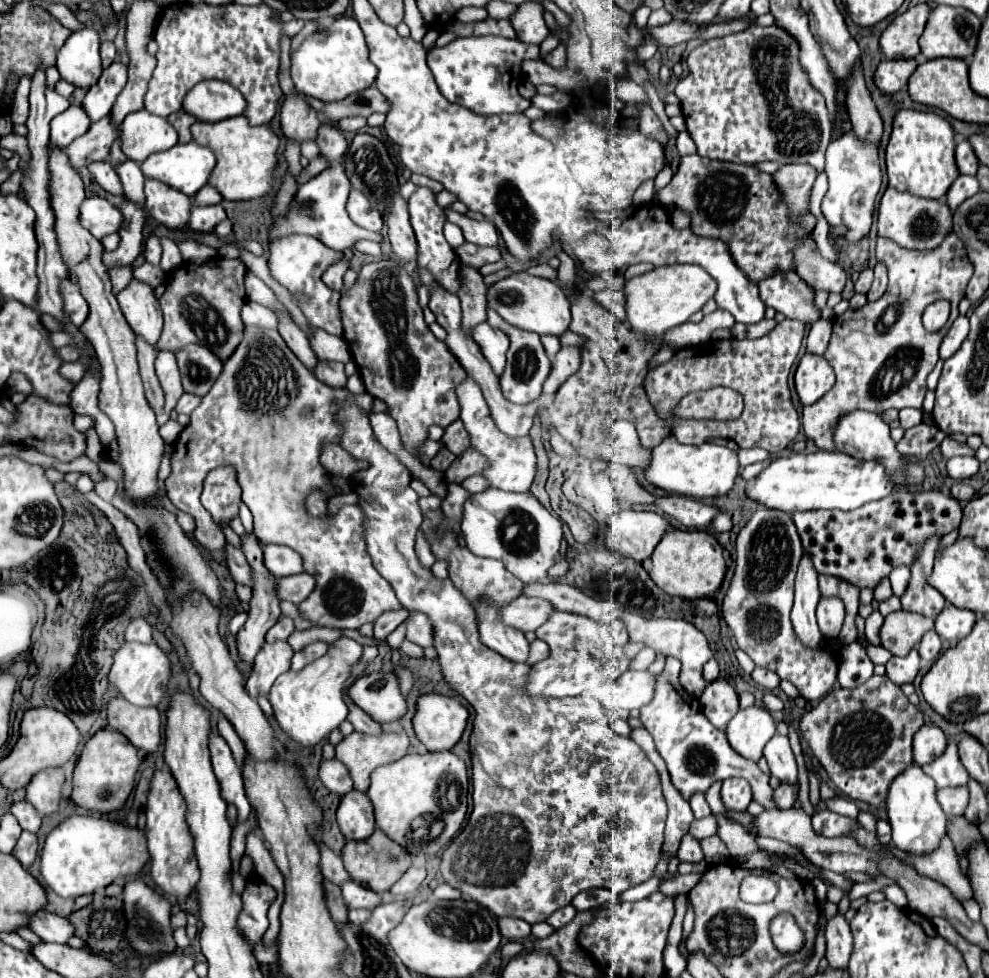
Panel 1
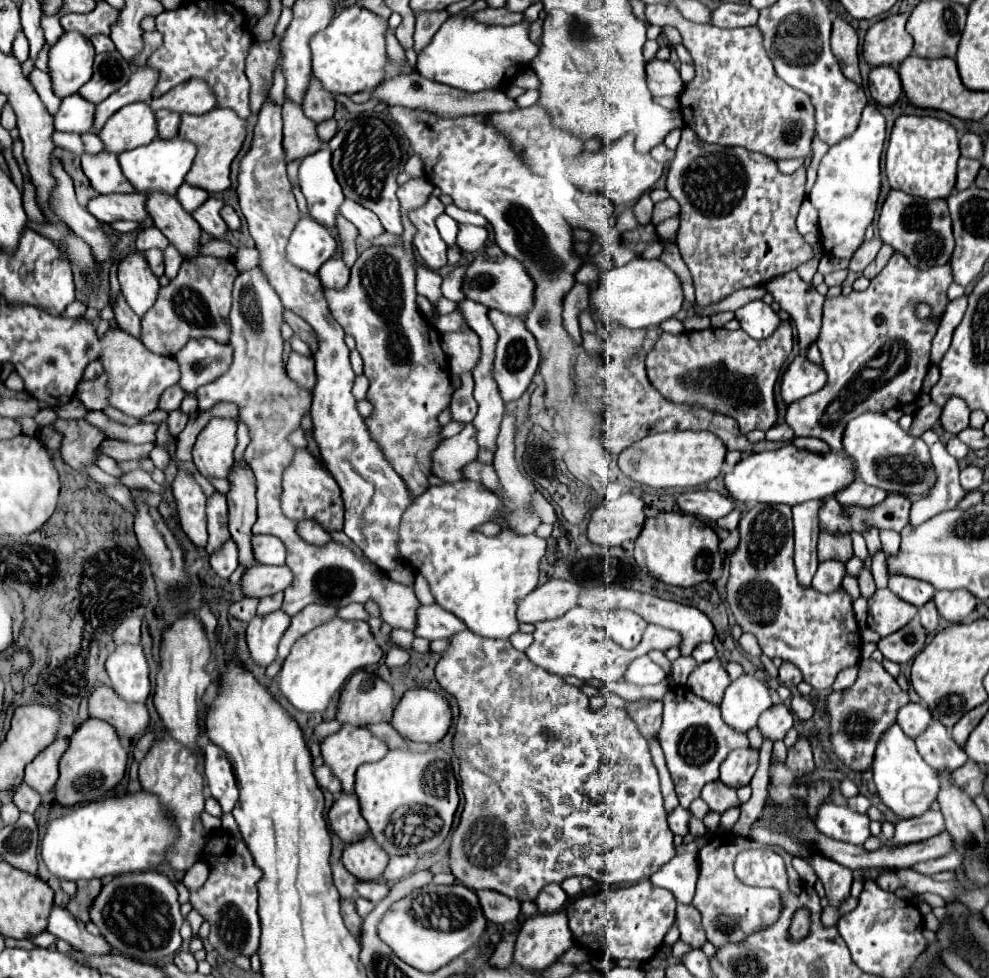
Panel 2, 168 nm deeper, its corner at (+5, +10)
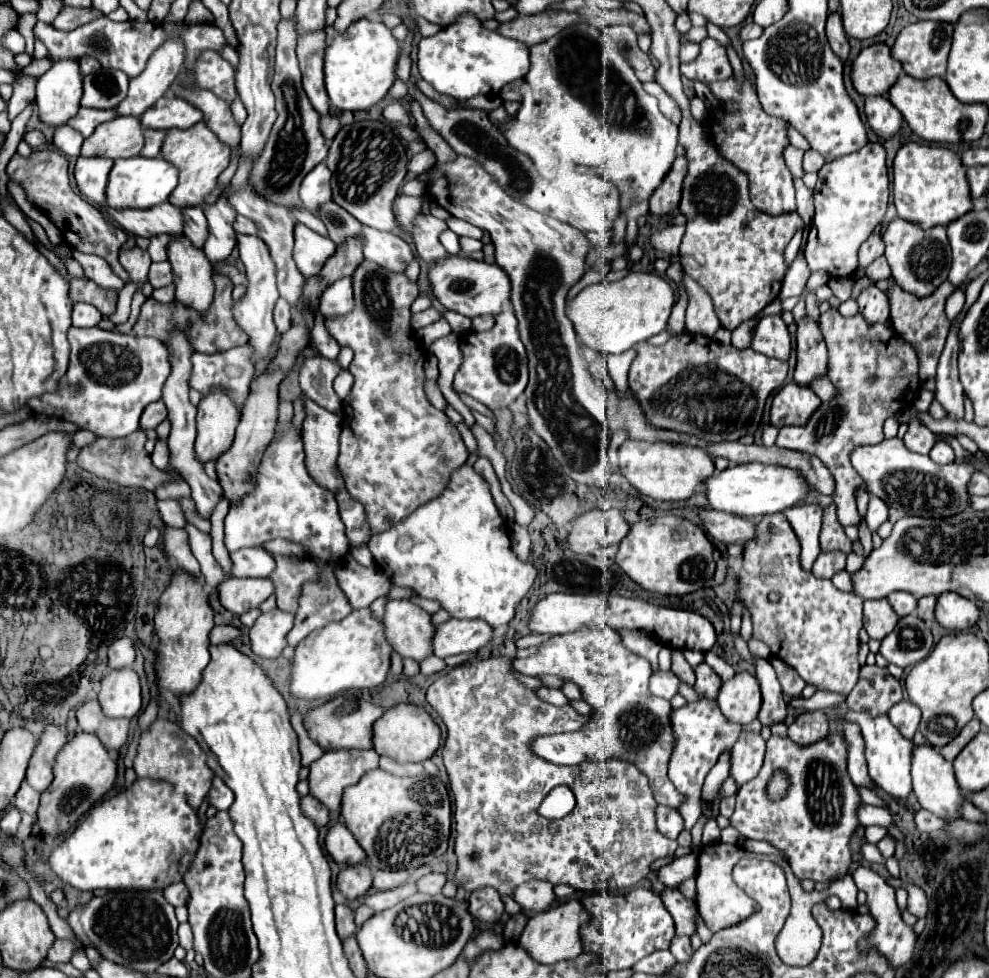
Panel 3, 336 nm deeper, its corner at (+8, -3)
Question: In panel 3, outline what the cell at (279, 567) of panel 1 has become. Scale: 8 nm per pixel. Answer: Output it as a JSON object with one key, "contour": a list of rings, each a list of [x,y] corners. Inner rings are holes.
{"contour":[[[262,547],[238,549],[236,553],[230,553],[230,557],[234,561],[234,577],[270,577],[270,573],[276,569],[274,557]]]}

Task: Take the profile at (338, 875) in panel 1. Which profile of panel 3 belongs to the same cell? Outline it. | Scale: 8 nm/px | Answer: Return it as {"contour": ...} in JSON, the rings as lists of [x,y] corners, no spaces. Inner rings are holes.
{"contour":[[[346,903],[336,905],[336,931],[338,931],[340,939],[346,939],[356,931],[354,911]]]}

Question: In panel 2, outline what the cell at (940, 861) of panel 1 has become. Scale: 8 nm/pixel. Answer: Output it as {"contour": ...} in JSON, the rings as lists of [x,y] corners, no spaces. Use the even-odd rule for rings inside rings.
{"contour":[[[927,810],[921,816],[899,820],[895,826],[895,838],[891,842],[885,842],[885,846],[921,842],[921,840],[927,840],[931,836],[937,836],[943,828],[945,828],[943,814],[939,810]]]}

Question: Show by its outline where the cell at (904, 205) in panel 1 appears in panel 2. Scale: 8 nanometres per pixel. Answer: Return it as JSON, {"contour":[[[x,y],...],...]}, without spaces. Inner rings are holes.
{"contour":[[[891,190],[883,204],[883,210],[879,216],[879,236],[885,244],[893,246],[895,252],[903,254],[919,270],[947,264],[955,248],[947,202],[945,200],[921,200],[921,198],[915,198],[905,192],[897,192],[897,190]]]}

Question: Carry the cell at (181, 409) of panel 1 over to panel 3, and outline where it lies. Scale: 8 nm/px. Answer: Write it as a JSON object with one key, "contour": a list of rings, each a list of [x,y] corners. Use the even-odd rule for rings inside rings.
{"contour":[[[164,401],[150,403],[150,405],[144,409],[144,413],[142,413],[140,427],[142,427],[142,429],[156,429],[166,417],[168,417],[168,411],[166,411]]]}

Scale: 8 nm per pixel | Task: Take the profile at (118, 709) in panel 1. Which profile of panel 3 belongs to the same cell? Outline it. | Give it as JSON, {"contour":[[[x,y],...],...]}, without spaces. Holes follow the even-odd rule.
{"contour":[[[86,701],[78,711],[78,725],[84,733],[96,735],[106,749],[118,751],[130,733],[130,719],[110,719],[102,713],[98,701]]]}

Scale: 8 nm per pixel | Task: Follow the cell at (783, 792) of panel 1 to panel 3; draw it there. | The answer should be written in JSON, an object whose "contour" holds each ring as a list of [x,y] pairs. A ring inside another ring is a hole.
{"contour":[[[814,711],[814,713],[806,713],[802,717],[798,717],[790,727],[788,727],[788,737],[806,747],[812,745],[816,741],[820,741],[822,737],[828,737],[828,717],[822,711]]]}

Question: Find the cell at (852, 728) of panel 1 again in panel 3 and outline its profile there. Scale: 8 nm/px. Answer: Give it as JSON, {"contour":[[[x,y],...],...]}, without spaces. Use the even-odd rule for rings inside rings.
{"contour":[[[864,665],[860,669],[860,679],[846,699],[850,711],[868,711],[870,717],[888,713],[898,701],[902,701],[902,685],[896,681],[888,669]]]}

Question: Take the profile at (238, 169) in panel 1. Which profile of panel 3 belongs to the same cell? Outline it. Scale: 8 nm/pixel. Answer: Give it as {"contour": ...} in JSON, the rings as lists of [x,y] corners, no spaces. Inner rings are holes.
{"contour":[[[200,121],[190,129],[172,129],[166,135],[166,141],[162,145],[162,157],[166,161],[172,161],[180,169],[180,181],[174,193],[170,195],[170,203],[176,207],[192,207],[192,205],[204,205],[206,197],[216,189],[220,173],[230,163],[230,147],[218,137],[214,137],[212,129]]]}

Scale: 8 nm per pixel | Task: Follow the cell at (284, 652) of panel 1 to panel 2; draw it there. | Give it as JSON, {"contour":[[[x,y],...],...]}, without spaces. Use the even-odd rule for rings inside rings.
{"contour":[[[275,610],[267,616],[253,616],[247,628],[247,644],[253,660],[267,668],[277,658],[277,646],[283,632],[289,628],[289,616],[283,610]]]}

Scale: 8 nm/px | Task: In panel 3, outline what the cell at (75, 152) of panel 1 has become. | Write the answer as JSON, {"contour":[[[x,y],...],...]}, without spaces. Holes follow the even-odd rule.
{"contour":[[[166,41],[158,53],[154,53],[142,71],[142,75],[130,79],[130,93],[126,99],[114,109],[116,115],[134,115],[142,117],[142,113],[154,105],[176,79],[178,71],[184,63],[184,47],[176,41]]]}

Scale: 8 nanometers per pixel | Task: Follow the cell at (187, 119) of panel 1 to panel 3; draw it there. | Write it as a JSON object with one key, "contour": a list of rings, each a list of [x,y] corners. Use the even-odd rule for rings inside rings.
{"contour":[[[144,129],[144,137],[146,137],[146,145],[144,149],[140,151],[142,157],[156,157],[164,145],[164,137],[166,137],[166,131],[158,131],[158,129]]]}

